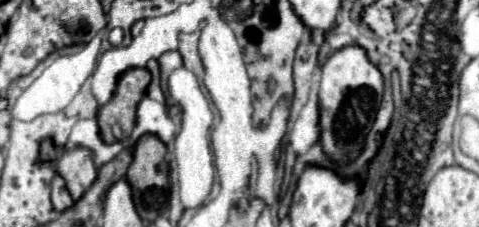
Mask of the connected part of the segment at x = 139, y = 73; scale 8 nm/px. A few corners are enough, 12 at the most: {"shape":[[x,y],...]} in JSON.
{"shape":[[129,68],[99,114],[101,138],[115,142],[113,124],[129,136],[149,86],[149,70]]}

